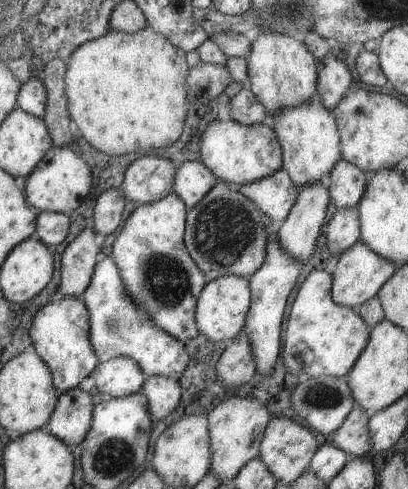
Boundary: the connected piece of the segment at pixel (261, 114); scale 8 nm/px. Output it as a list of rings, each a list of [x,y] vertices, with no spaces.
[[[240,90],[234,97],[229,99],[228,106],[230,110],[228,115],[230,120],[248,126],[266,122],[265,110],[250,90]]]

